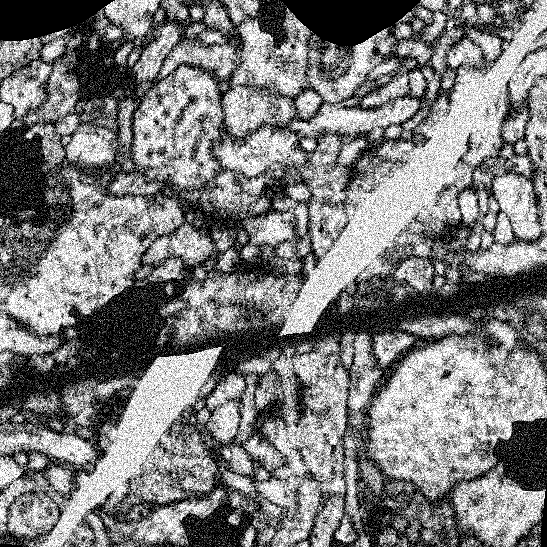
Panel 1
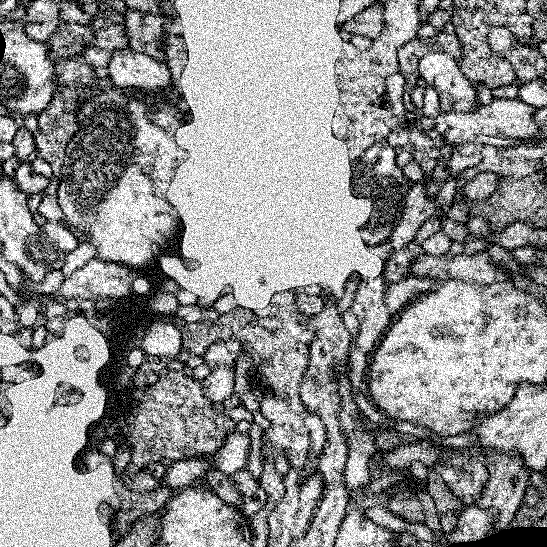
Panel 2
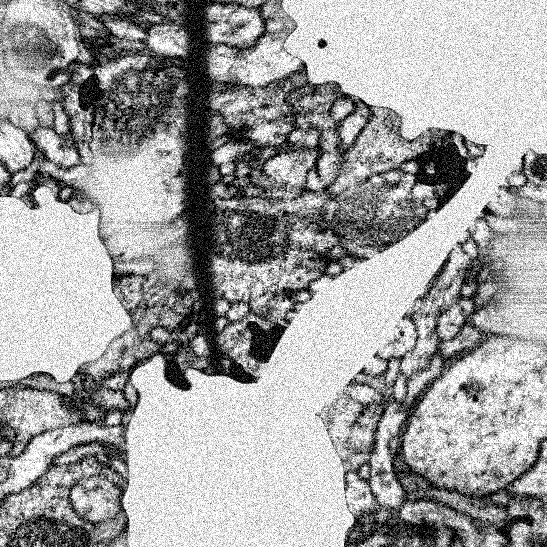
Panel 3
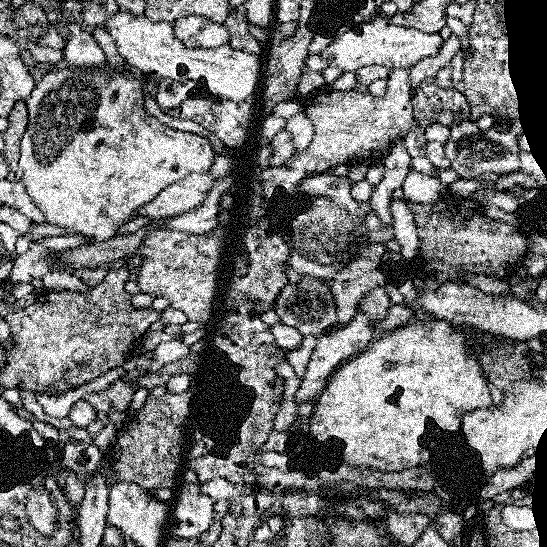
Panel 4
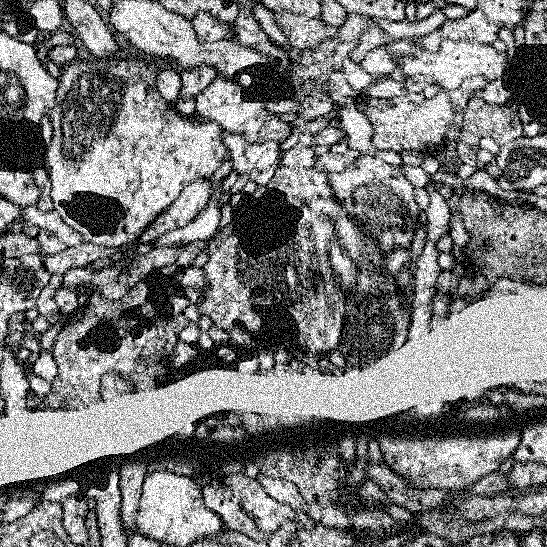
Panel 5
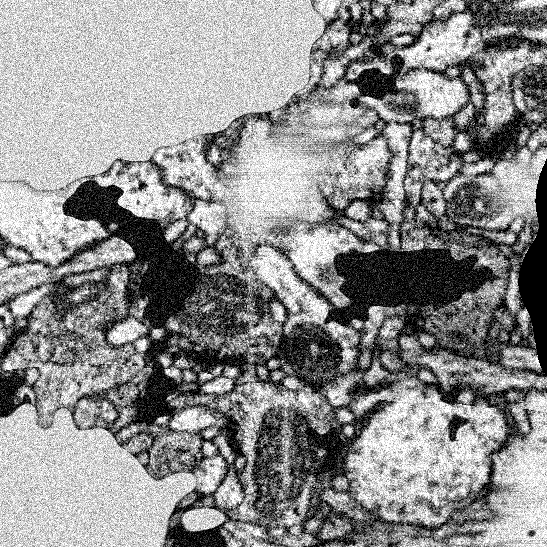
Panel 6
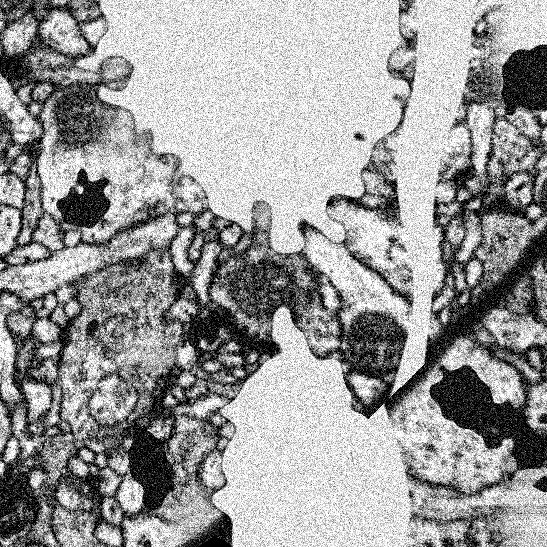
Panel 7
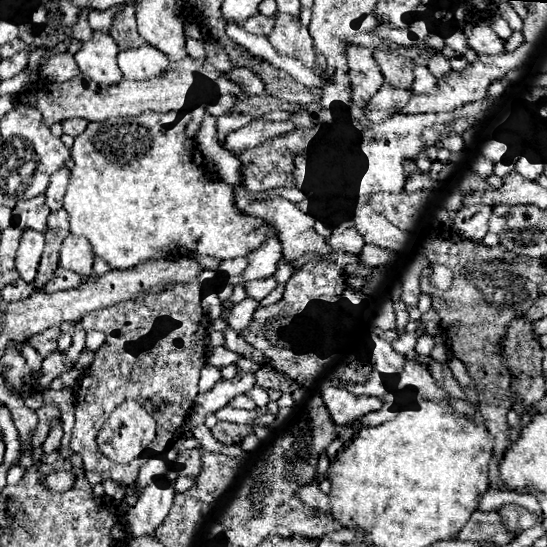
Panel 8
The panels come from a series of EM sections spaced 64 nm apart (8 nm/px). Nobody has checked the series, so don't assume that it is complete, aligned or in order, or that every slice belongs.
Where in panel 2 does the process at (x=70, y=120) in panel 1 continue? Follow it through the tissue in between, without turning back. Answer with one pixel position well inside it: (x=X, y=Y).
(x=99, y=58)

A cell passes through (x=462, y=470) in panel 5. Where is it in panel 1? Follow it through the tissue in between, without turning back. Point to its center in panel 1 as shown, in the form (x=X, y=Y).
(x=456, y=411)

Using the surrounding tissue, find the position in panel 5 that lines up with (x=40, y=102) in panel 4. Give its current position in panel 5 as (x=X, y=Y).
(x=64, y=107)

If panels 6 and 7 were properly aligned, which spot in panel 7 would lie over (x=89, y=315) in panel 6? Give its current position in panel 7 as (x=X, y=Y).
(x=135, y=299)

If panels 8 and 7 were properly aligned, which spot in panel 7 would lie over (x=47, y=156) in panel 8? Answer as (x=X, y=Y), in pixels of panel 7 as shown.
(x=16, y=130)

